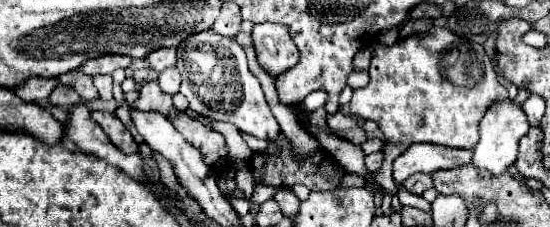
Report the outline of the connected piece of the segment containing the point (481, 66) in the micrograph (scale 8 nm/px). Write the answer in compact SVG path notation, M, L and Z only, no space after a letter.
M439 26L431 28L429 34L413 34L407 38L401 38L393 46L385 46L377 40L373 44L369 76L371 80L365 88L353 90L349 110L353 116L365 118L365 120L369 118L377 122L377 126L385 136L385 150L383 150L385 160L374 176L391 198L397 196L397 188L392 177L392 164L399 154L403 154L415 142L433 142L433 144L443 144L451 148L475 148L475 144L479 142L477 128L485 110L491 104L507 98L507 90L497 82L491 58L487 56L483 46L475 42L467 42L455 36L451 30L439 28Z

